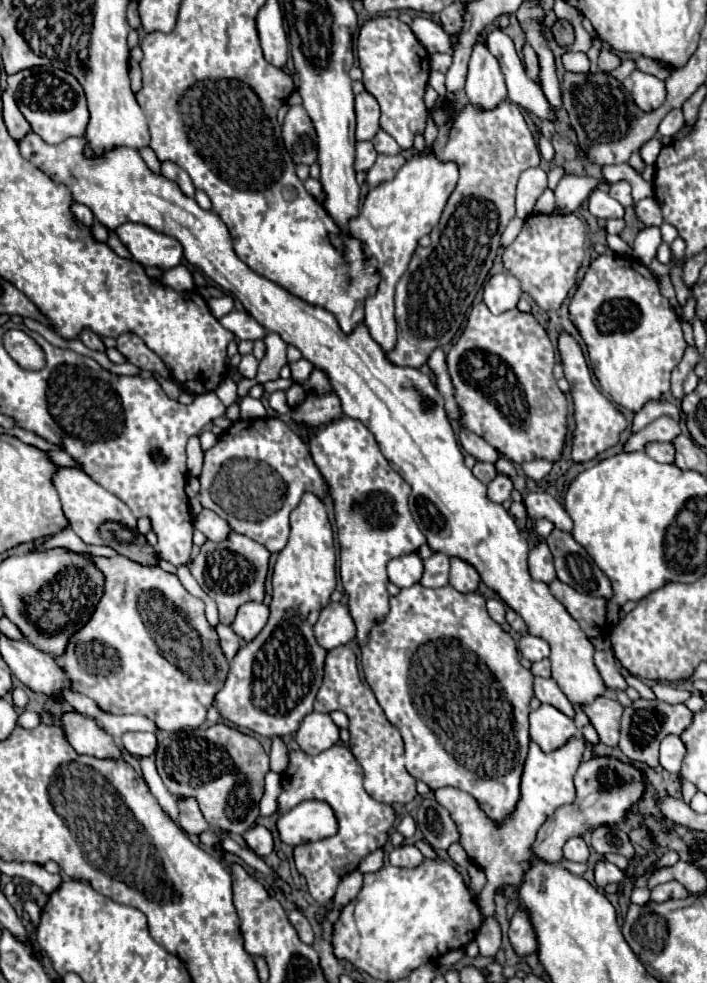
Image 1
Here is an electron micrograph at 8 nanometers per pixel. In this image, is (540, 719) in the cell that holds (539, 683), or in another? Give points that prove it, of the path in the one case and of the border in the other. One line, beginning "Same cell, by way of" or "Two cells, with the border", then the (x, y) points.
Two cells, with the border (542, 704), (552, 705), (552, 707), (561, 711), (566, 717), (574, 720)

